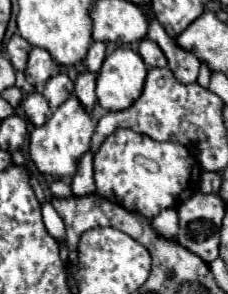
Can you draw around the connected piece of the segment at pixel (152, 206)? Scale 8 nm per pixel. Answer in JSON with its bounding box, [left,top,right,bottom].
[95,128,201,218]

